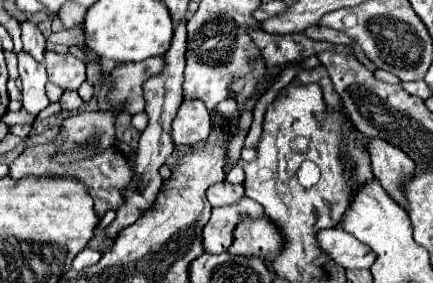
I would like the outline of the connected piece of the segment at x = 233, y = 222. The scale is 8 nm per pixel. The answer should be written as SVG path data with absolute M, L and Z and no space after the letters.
M245 196L235 206L213 208L211 220L203 232L205 252L209 252L209 254L227 252L233 242L233 230L243 222L243 218L257 220L261 216L263 216L261 204L255 204L251 198L245 198Z

